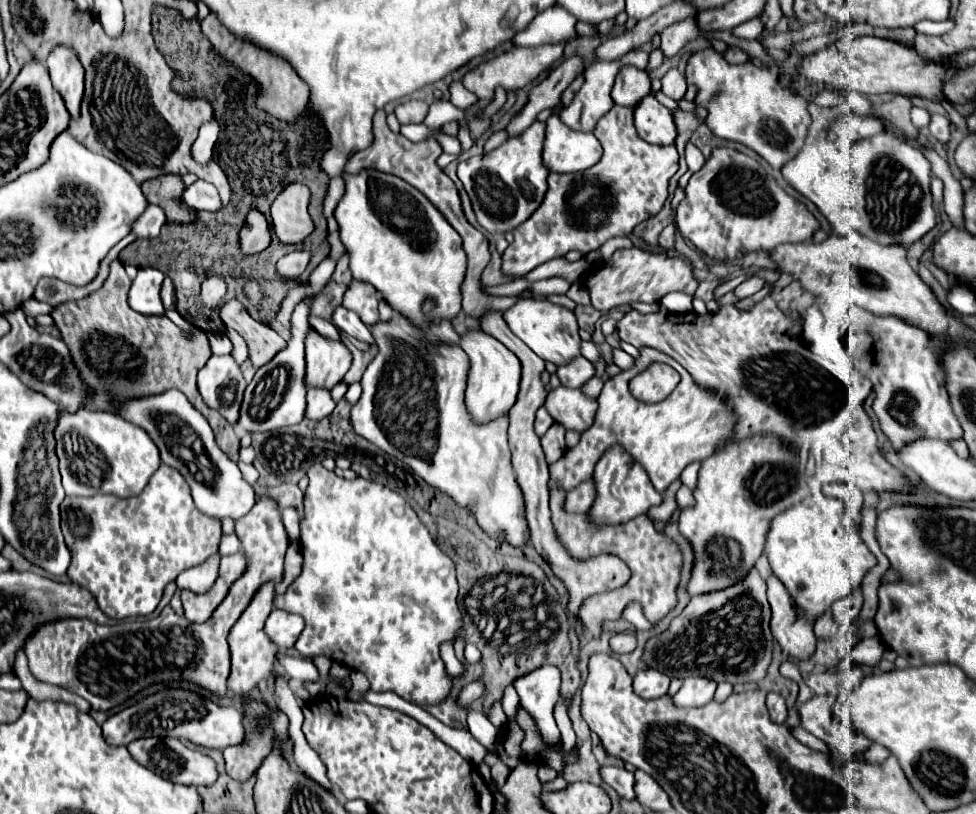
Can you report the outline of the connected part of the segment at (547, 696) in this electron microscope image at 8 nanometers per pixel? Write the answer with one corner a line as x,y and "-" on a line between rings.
542,666
542,668
530,672
528,676
518,678
514,682
514,688
520,694
524,710
528,710
532,714
532,720
536,722
536,728
540,730
540,736
546,740
548,754
544,754
544,762
542,764
554,768
558,772
558,776
562,776
564,768
566,768
566,762
564,762
562,754
554,750
554,746
560,744
560,730
556,726
556,720
554,720
554,704
558,702
558,694
560,694
560,670
556,666

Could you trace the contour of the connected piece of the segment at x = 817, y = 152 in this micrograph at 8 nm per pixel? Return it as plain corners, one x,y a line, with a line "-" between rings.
836,122
820,136
820,140
804,146
796,158
782,168
782,174
794,190
818,206
822,216
830,222
832,232
838,236
856,230
858,234
884,246
910,246
936,226
936,212
932,208
930,194
930,164
918,150
898,142
896,138
874,136
848,146
844,136
840,136
840,122

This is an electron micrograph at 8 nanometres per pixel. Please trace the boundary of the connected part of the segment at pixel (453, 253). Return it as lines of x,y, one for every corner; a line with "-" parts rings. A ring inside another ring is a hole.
362,170
358,176
344,174
346,180
346,194
336,208
336,220
340,226
342,244
348,248
350,254
350,270
352,278
360,282
370,282
380,296
404,318
408,318
414,326
426,328
428,322
436,324
444,318
454,320
462,310
462,294
460,286
466,274
466,254
462,248
460,234
448,224
448,220
408,182
396,178
392,174
376,172
376,170
-
432,300
434,308
424,314
422,302

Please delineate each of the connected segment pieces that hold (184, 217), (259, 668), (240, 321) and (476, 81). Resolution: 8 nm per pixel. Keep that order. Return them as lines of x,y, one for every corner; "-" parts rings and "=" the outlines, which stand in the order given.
176,174
158,176
158,178
142,184
142,192
148,198
148,202
164,208
168,222
176,222
176,224
196,220
196,212
182,202
182,190
184,188
186,188
186,184
=
266,582
264,586
260,586
260,590
256,590
256,594
252,596
252,602
246,606
246,610
242,612
238,622
232,626
230,636
228,636
228,644
230,644
230,652
232,652
232,674
228,678
228,688
240,698
248,696
250,690
254,686
258,686
260,680
266,680
266,682
274,680
272,664
274,664
280,648
274,646
272,642
268,642
268,636
264,634
264,622
266,622
268,614
272,612
274,586
276,586
276,582
=
237,299
221,306
220,317
227,328
236,330
246,338
254,368
260,368
264,366
264,362
270,362
286,346
280,335
266,324
253,319
=
558,42
558,44
544,44
544,46
536,46
536,48
512,48
488,62
482,62
478,68
470,70
462,82
468,90
472,90
476,96
480,98
492,98
494,96
494,88
500,84
508,84
508,90
520,90
526,84
530,84
532,80
536,80
542,72
550,70
550,66
556,60
562,60
564,56
564,46
566,42

